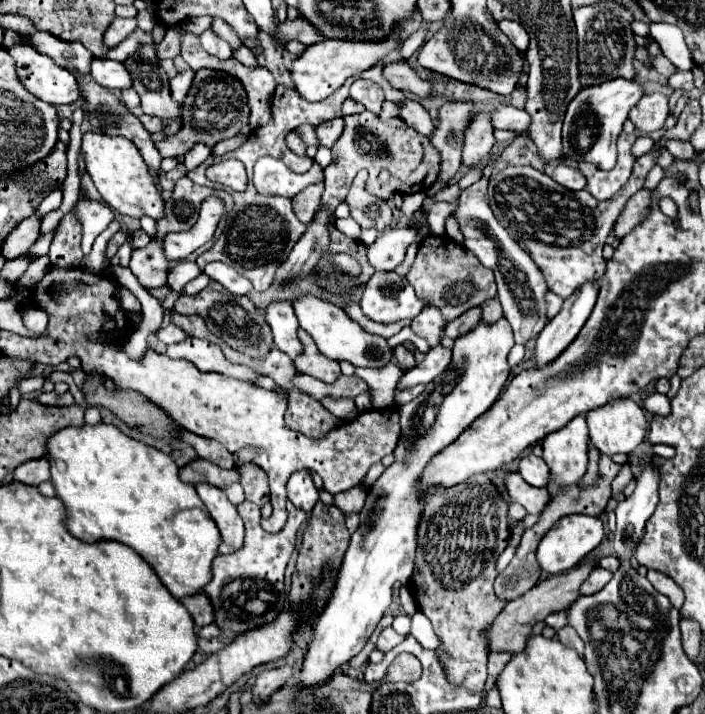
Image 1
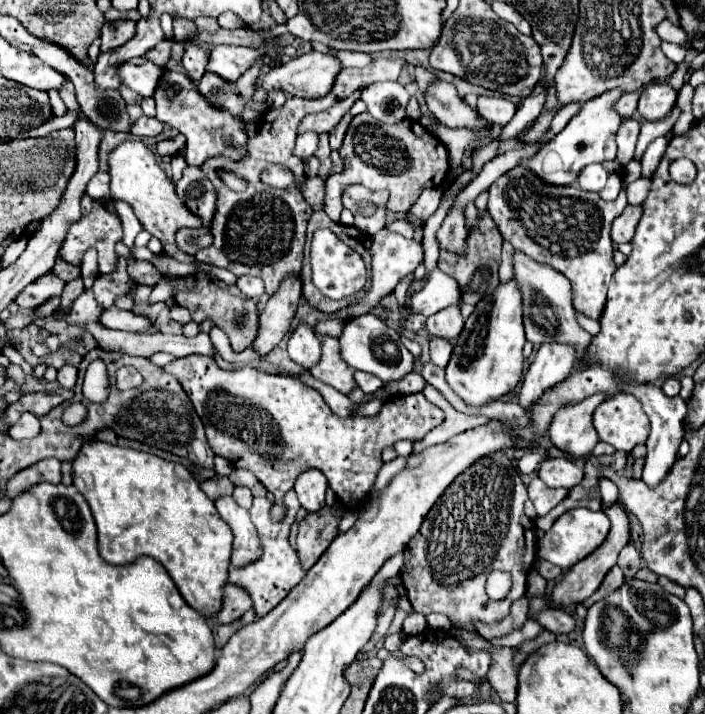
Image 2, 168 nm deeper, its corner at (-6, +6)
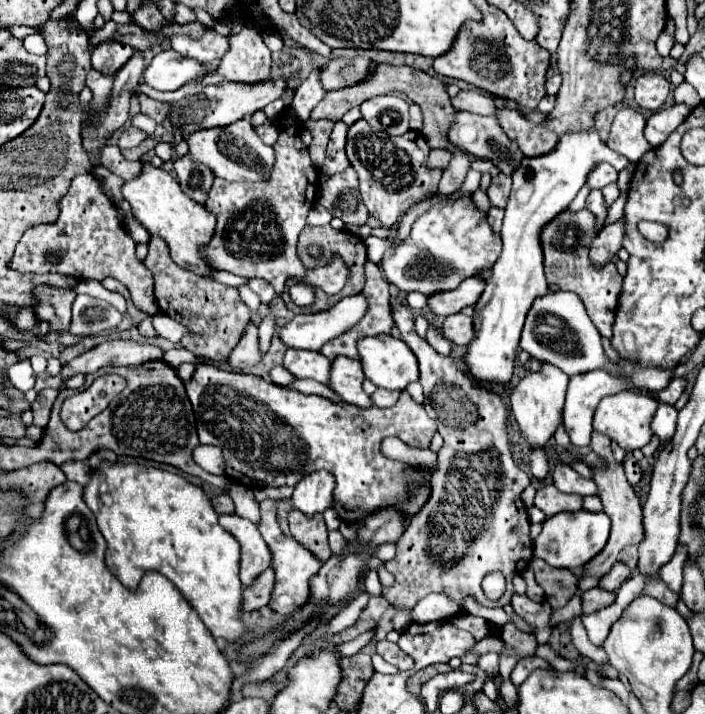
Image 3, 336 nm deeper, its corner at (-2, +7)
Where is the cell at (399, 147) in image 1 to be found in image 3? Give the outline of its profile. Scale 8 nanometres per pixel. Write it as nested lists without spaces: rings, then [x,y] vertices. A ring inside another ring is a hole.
[[[359,120],[349,128],[347,158],[359,174],[361,198],[369,214],[375,220],[379,220],[383,228],[391,228],[397,222],[397,216],[401,210],[437,192],[441,170],[427,168],[425,162],[429,152],[431,150],[425,138],[413,130],[409,130],[403,136],[389,138],[389,134],[381,134],[379,130],[373,130],[365,120]]]

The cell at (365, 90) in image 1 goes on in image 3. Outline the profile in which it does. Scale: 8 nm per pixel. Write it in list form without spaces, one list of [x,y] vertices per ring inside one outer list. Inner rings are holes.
[[[385,94],[361,104],[363,118],[389,136],[401,136],[409,130],[409,104],[399,94]]]

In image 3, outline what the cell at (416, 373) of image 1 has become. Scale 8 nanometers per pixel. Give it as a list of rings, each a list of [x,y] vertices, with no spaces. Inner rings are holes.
[[[429,328],[425,340],[427,340],[439,354],[443,354],[443,356],[449,356],[449,354],[451,354],[451,342],[449,342],[437,328]]]

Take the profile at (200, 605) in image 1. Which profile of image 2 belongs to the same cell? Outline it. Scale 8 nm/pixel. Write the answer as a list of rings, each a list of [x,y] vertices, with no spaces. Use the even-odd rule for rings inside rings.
[[[227,583],[223,589],[223,607],[219,609],[219,613],[213,613],[209,617],[209,621],[213,625],[231,623],[231,621],[239,619],[249,609],[251,609],[249,595],[245,595],[245,591],[241,591],[239,587],[233,587],[231,583]]]

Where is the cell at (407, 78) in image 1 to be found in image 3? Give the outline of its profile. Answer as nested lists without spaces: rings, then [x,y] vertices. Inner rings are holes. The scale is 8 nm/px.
[[[457,112],[457,122],[451,126],[449,140],[451,140],[457,148],[461,148],[461,150],[465,150],[465,152],[469,152],[469,154],[473,154],[473,156],[477,156],[477,158],[489,158],[489,160],[499,168],[499,172],[503,172],[503,174],[507,174],[507,176],[511,176],[513,170],[515,170],[515,168],[521,164],[521,160],[525,158],[525,154],[519,150],[517,142],[513,142],[513,140],[503,132],[503,128],[499,126],[499,122],[497,122],[495,116],[481,116],[481,114]]]

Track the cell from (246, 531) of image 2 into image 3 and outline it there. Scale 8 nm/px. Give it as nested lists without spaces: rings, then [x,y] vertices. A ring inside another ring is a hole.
[[[237,514],[219,516],[219,524],[231,532],[241,544],[241,582],[251,586],[257,580],[257,574],[265,572],[271,566],[271,550],[265,544],[259,528]]]

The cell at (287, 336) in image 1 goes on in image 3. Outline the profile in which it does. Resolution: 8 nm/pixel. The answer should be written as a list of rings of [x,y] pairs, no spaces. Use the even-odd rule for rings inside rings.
[[[287,350],[283,368],[291,372],[295,378],[313,378],[325,386],[329,386],[329,372],[331,360],[325,358],[321,352],[311,350]]]

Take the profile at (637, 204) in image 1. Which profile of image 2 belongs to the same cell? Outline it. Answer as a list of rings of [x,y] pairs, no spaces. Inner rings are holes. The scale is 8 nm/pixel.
[[[627,205],[625,211],[613,221],[613,229],[611,229],[611,239],[613,243],[627,243],[633,239],[637,223],[643,215],[643,207],[641,205]]]

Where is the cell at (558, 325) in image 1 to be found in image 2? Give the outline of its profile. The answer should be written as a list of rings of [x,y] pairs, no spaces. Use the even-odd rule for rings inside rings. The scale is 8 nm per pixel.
[[[543,343],[523,379],[519,405],[527,409],[547,387],[567,379],[575,365],[575,347],[569,343]]]

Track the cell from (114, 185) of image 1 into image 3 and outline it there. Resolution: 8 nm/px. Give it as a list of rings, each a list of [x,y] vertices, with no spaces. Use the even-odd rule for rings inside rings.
[[[143,162],[143,172],[135,180],[125,182],[123,196],[131,204],[133,216],[149,230],[151,236],[159,236],[169,244],[171,258],[185,270],[191,270],[199,276],[211,276],[215,270],[201,254],[201,248],[205,248],[213,234],[215,234],[215,216],[205,210],[203,204],[187,198],[187,194],[181,192],[179,182],[165,172],[163,168],[153,168],[149,162]]]

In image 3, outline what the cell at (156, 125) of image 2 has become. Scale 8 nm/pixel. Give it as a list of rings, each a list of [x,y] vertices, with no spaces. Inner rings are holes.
[[[127,126],[127,128],[121,132],[117,146],[119,146],[121,150],[127,150],[127,148],[139,146],[143,140],[145,140],[145,134],[141,134],[139,130],[133,130],[131,126]]]

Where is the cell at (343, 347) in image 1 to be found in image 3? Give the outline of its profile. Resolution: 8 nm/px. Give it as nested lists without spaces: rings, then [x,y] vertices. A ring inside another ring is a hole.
[[[393,336],[363,338],[359,344],[365,378],[387,390],[405,390],[419,378],[417,358],[403,340]]]

